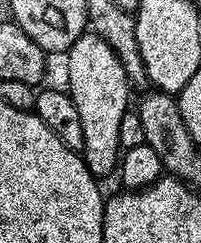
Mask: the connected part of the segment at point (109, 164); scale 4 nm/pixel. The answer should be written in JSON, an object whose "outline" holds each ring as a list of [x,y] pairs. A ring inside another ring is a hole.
{"outline":[[[84,33],[65,53],[67,59],[67,84],[65,90],[71,96],[73,105],[77,105],[77,113],[81,116],[81,129],[85,133],[83,160],[87,168],[96,177],[102,177],[116,170],[121,158],[119,145],[119,129],[121,117],[129,110],[127,91],[129,84],[127,74],[113,49],[101,37]]]}

